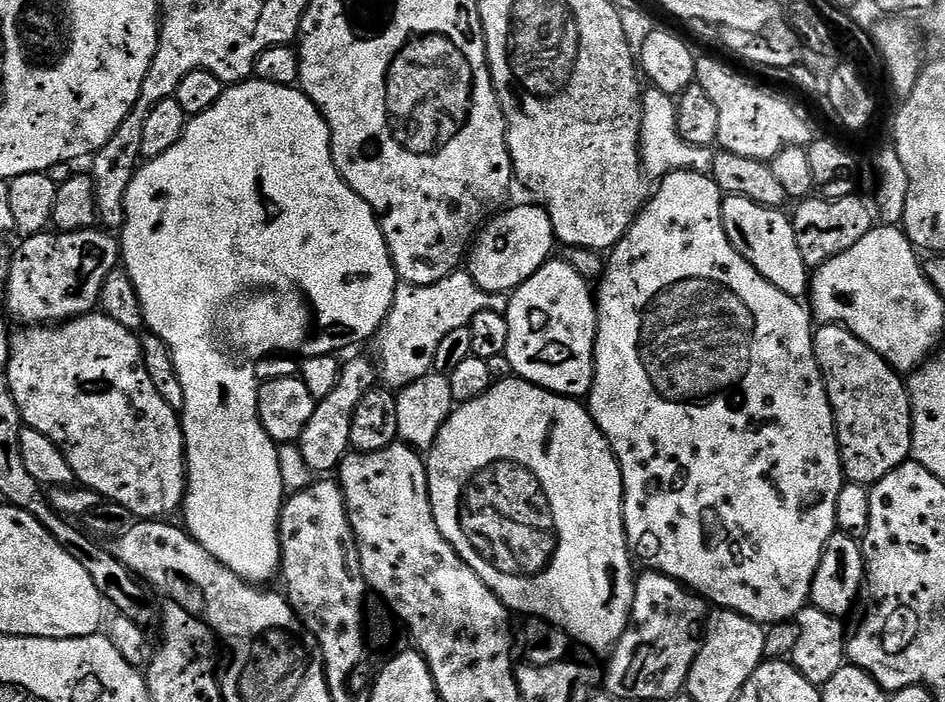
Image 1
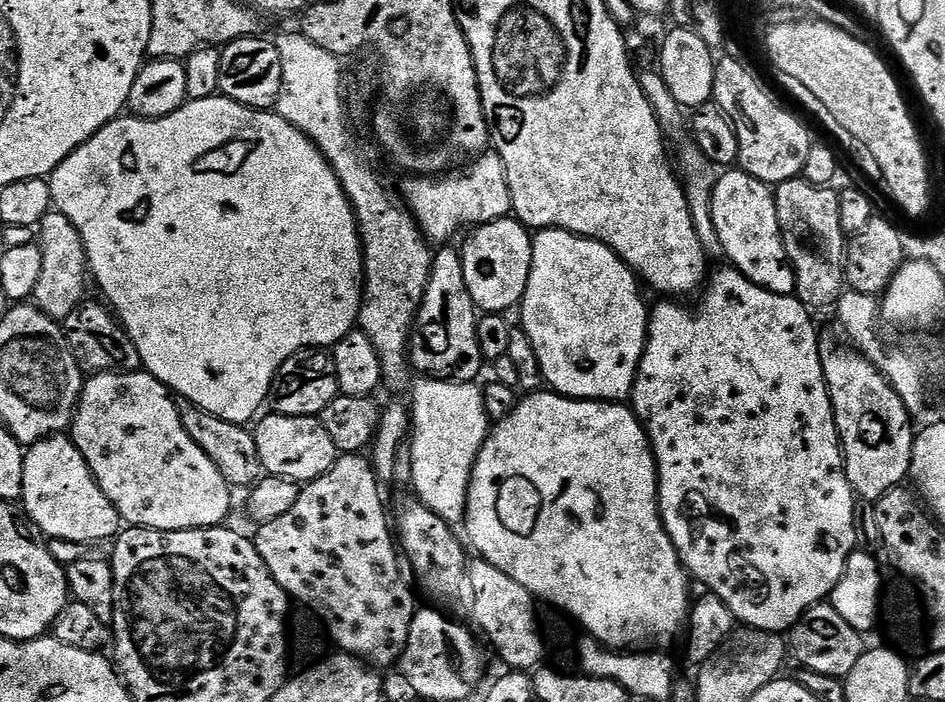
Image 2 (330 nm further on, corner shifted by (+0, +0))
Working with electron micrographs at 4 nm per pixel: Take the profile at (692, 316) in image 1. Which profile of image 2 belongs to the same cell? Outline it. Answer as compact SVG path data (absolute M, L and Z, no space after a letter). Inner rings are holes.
M725 266L720 268L716 273L713 271L707 277L706 287L703 289L700 301L697 302L696 308L687 308L684 302L664 302L657 308L651 309L648 317L648 341L644 344L644 353L640 359L640 365L636 371L636 381L632 387L630 397L630 407L635 412L640 423L644 425L644 431L648 433L648 440L652 444L652 453L656 459L656 481L660 487L660 517L664 523L664 529L668 531L668 538L672 545L675 546L676 552L680 555L680 562L693 577L696 576L705 584L707 591L716 596L732 611L741 625L758 632L771 632L773 634L784 634L791 630L794 625L803 618L804 613L808 612L815 604L827 601L832 591L842 579L846 571L847 560L852 552L857 551L856 531L854 530L854 510L858 503L858 497L852 491L852 483L848 481L848 475L844 472L844 454L840 447L840 432L836 428L836 419L832 409L832 399L826 386L824 377L824 364L820 360L821 337L816 337L816 324L812 321L813 313L804 305L801 300L796 299L795 295L783 296L774 294L754 282L750 282L741 272L734 267Z

